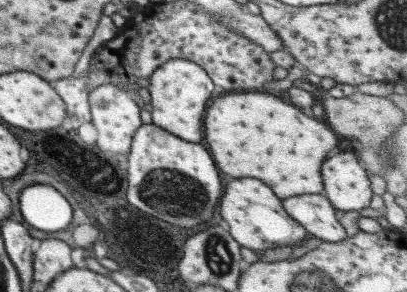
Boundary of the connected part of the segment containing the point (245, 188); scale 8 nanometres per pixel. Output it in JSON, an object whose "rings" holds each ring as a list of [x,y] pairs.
{"rings":[[[254,178],[230,180],[224,186],[222,196],[218,200],[218,212],[220,212],[221,220],[228,224],[230,236],[239,246],[249,248],[257,253],[261,253],[266,248],[298,246],[309,237],[304,228],[282,210],[280,200],[270,192],[270,188]]]}

